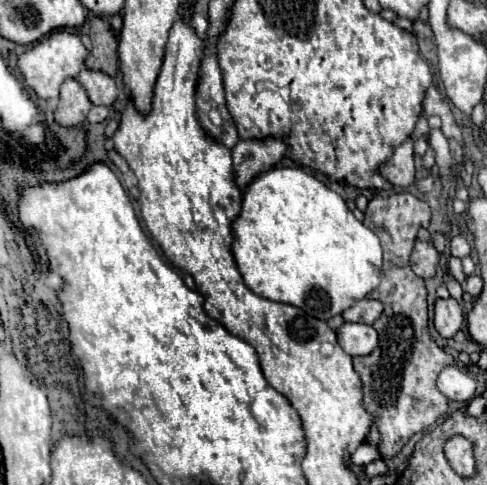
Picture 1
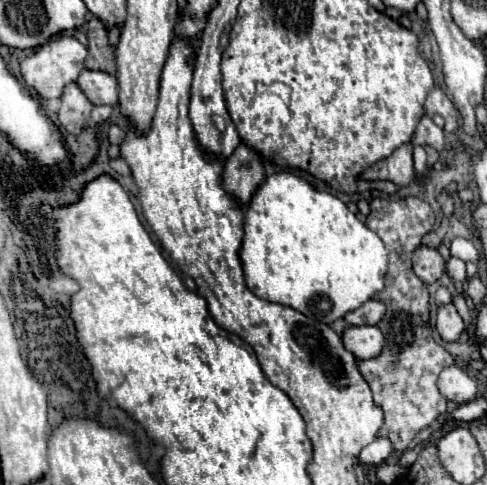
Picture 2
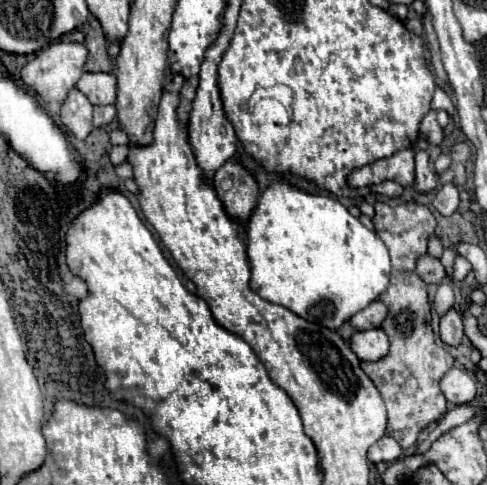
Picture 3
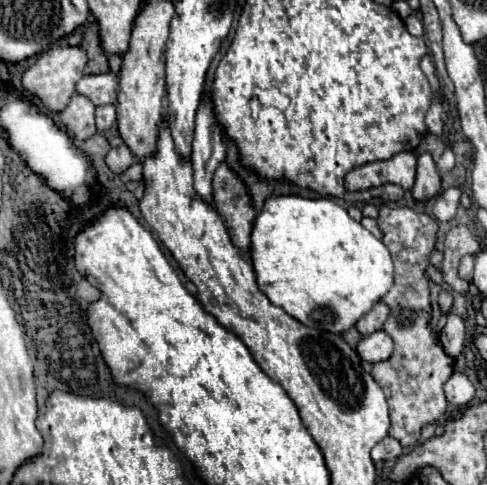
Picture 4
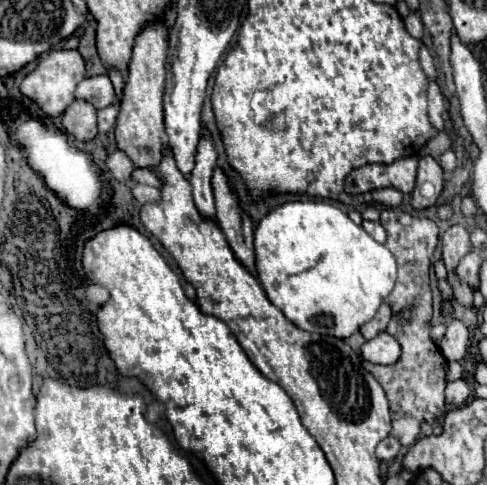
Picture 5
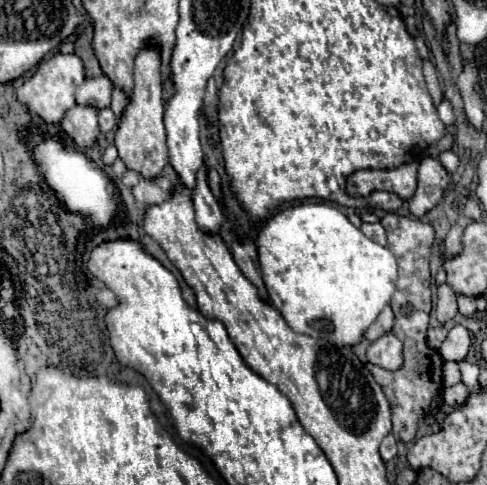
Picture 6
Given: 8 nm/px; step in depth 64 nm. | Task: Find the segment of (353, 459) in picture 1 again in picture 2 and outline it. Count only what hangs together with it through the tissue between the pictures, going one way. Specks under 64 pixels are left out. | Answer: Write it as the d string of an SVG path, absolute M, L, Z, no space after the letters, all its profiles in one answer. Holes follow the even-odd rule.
M376 438L372 444L364 446L360 452L360 462L362 464L380 464L384 462L388 456L392 456L392 444L386 438Z

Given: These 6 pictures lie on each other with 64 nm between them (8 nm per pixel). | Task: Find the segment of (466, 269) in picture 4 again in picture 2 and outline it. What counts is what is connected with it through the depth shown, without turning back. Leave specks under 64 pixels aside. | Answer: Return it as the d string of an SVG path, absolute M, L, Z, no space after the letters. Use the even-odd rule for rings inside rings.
M450 258L446 262L446 272L452 280L458 280L458 282L464 282L466 280L466 264L458 258Z

